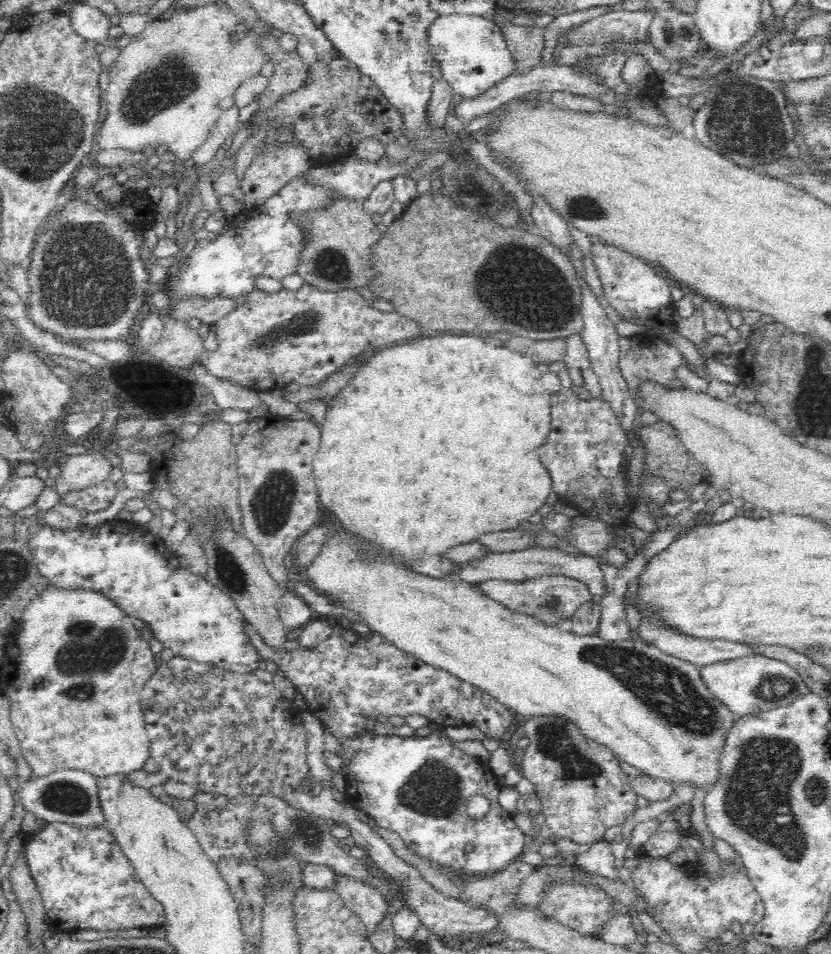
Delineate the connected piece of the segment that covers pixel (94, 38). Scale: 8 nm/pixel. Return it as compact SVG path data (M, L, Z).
M74 2L72 9L68 13L72 28L78 36L97 44L109 42L110 37L110 17L98 8L92 8L86 3L78 4Z

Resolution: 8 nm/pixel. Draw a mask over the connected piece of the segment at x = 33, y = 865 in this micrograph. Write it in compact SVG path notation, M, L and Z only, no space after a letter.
M65 822L48 823L44 830L36 833L28 842L26 856L32 877L36 880L39 889L49 929L55 933L78 930L114 932L114 930L143 929L166 924L164 905L154 899L152 893L138 879L134 865L126 858L115 836L104 824L81 826Z

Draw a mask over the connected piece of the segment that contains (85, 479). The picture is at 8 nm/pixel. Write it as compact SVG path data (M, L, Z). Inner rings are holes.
M104 452L69 455L61 462L62 476L56 479L54 488L62 495L74 488L86 488L109 478L114 466Z

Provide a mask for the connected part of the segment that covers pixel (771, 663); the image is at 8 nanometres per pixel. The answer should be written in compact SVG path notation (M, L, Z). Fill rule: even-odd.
M752 652L732 660L709 664L701 668L701 673L708 689L723 700L736 716L789 705L802 696L814 694L801 673L787 662Z

